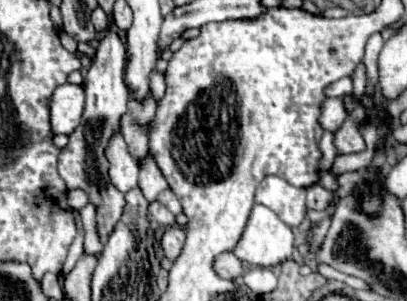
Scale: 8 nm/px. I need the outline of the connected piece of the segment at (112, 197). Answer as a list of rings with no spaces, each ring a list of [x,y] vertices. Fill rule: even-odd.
[[[108,33],[92,59],[92,65],[86,75],[86,107],[82,123],[70,135],[70,143],[60,151],[58,173],[62,175],[68,189],[82,189],[88,195],[88,201],[96,207],[96,233],[100,239],[106,239],[124,209],[124,193],[120,193],[108,177],[110,161],[106,159],[106,147],[114,133],[120,131],[120,119],[126,113],[128,89],[124,85],[124,63],[126,51],[118,33]]]

